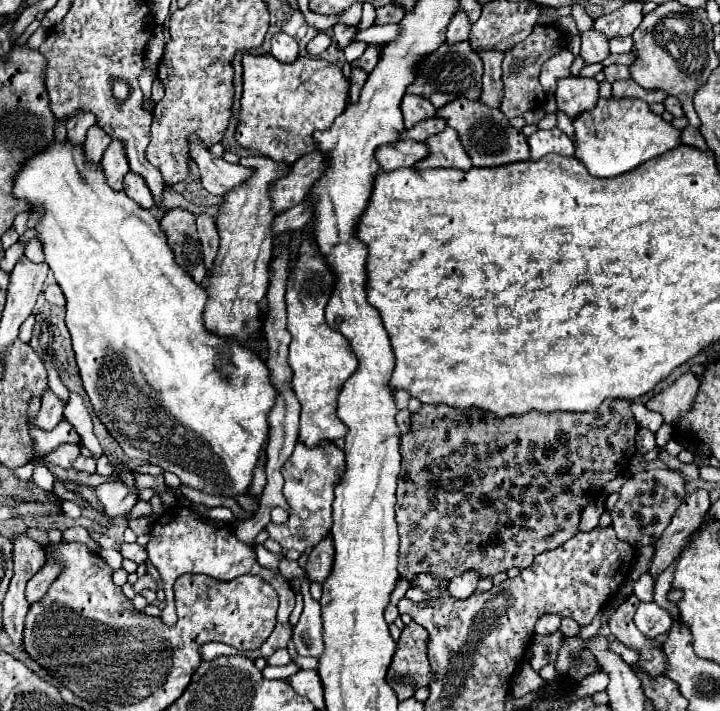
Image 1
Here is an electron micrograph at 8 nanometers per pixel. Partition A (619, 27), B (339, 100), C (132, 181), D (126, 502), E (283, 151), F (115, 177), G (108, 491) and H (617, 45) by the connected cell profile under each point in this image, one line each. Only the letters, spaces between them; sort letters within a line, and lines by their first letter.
A
B E
C
D G
F
H

